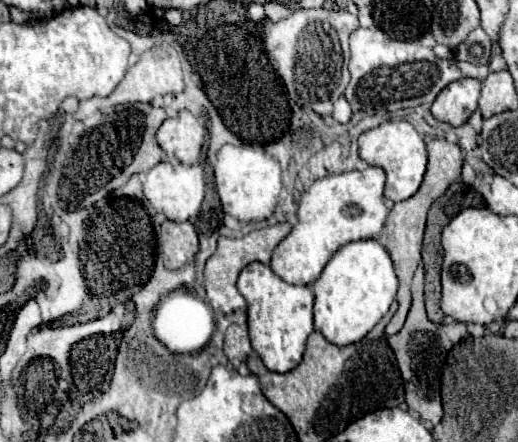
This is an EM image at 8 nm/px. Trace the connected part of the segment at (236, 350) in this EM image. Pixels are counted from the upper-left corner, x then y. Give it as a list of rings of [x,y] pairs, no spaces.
[[[229,326],[227,334],[225,334],[225,346],[223,346],[229,362],[239,368],[243,362],[247,362],[247,358],[253,354],[249,336],[247,336],[247,326]]]

